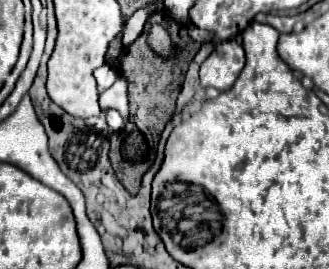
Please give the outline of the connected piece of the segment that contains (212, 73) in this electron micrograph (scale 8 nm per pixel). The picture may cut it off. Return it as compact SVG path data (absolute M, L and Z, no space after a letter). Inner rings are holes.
M235 40L219 42L213 54L201 64L199 78L203 88L217 88L217 90L229 90L237 76L241 74L245 66L245 52L243 46Z

